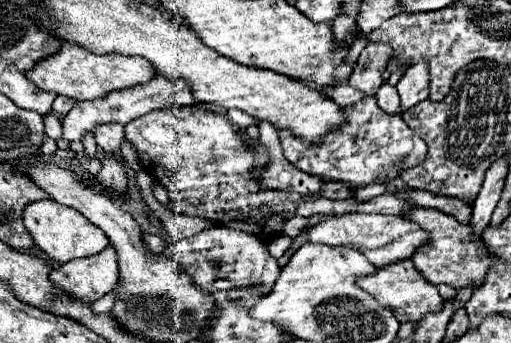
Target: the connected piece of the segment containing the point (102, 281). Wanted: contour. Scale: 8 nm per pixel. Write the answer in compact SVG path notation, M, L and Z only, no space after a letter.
M108 245L96 255L82 257L82 259L72 259L66 265L60 265L54 273L52 279L70 295L74 295L80 301L92 303L100 299L104 293L108 293L116 281L116 265L118 265L118 255L114 245Z

